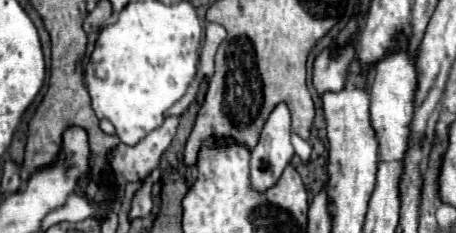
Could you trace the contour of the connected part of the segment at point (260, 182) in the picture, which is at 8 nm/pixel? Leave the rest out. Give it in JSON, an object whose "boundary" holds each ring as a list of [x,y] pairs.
{"boundary":[[[278,104],[264,124],[258,146],[250,158],[250,184],[256,192],[266,192],[276,186],[284,168],[294,158],[290,144],[292,118],[286,104]]]}

